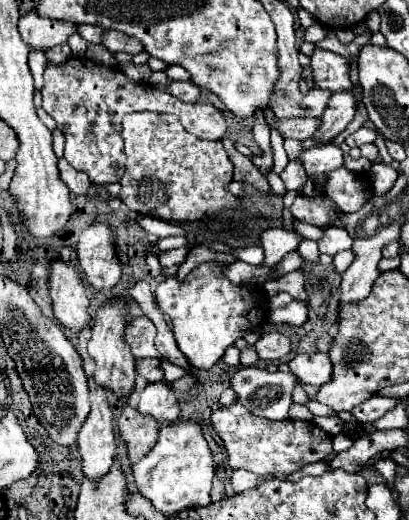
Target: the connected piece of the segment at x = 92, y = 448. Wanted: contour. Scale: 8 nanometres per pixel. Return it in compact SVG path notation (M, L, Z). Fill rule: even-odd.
M87 378L91 412L79 432L77 448L83 458L83 472L89 478L99 480L109 472L115 456L115 426L113 408L107 398L107 390L97 386L95 378Z

